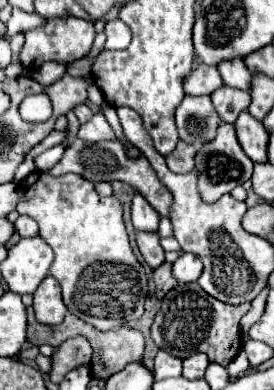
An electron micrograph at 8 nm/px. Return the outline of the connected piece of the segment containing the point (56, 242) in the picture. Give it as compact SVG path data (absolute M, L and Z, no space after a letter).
M35 170L17 188L17 212L37 220L39 236L55 252L51 276L59 280L69 312L103 332L141 318L147 274L131 250L119 200L115 196L101 198L93 182L77 174L51 176Z

